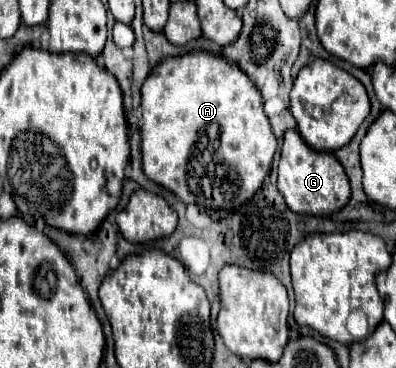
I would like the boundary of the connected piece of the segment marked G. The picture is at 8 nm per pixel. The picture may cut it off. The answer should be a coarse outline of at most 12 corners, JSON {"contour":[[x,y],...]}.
{"contour":[[284,134],[278,190],[292,212],[330,216],[350,200],[338,158]]}

